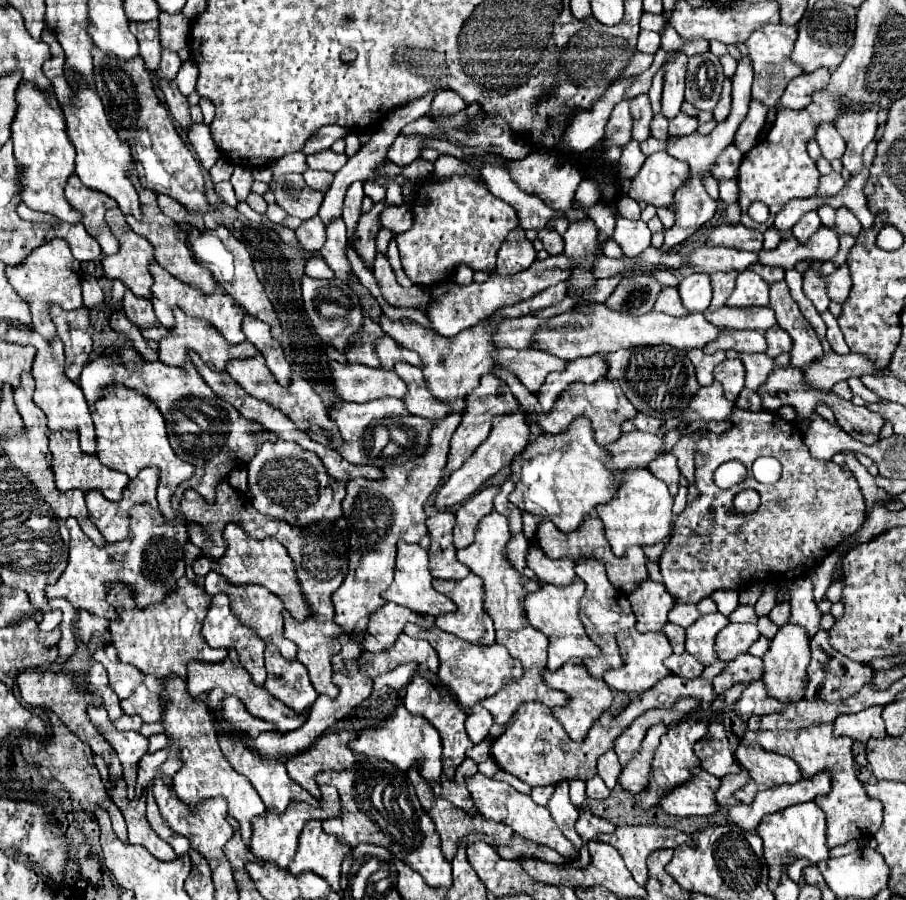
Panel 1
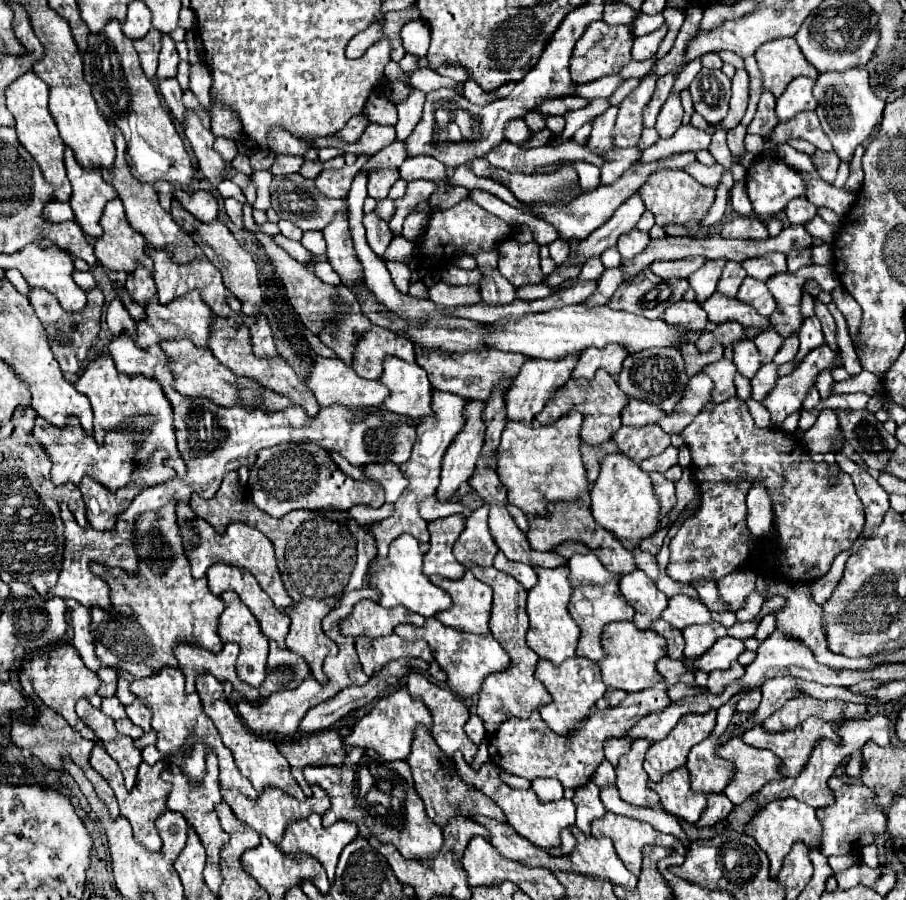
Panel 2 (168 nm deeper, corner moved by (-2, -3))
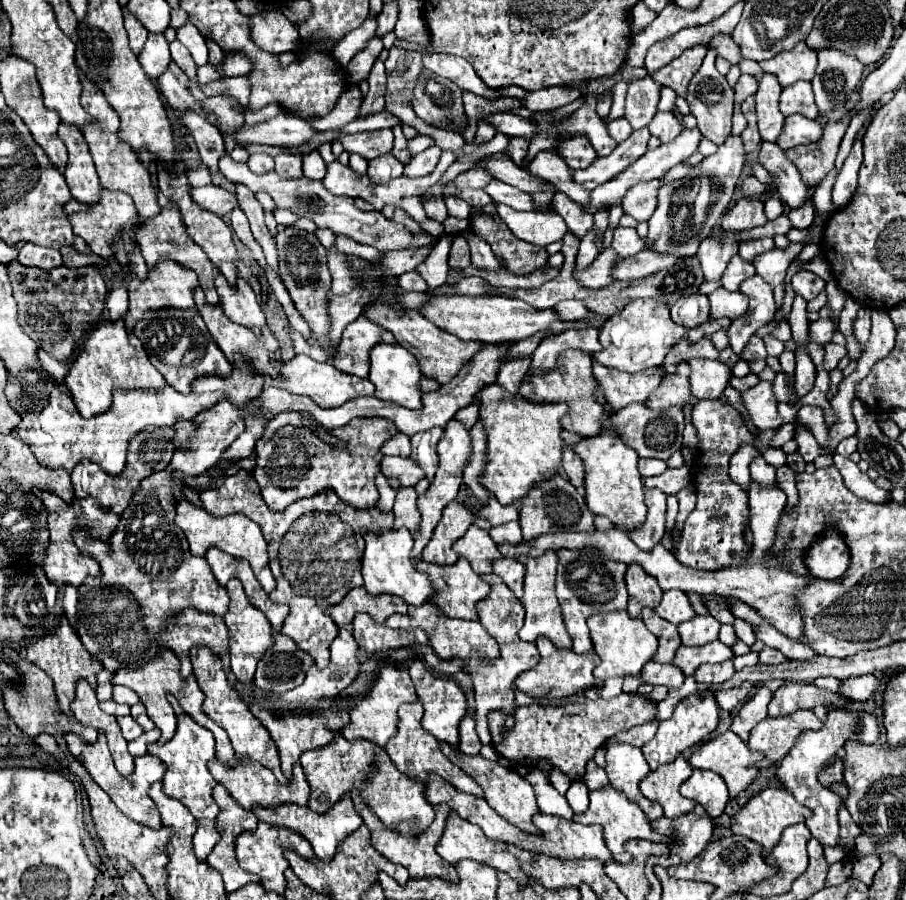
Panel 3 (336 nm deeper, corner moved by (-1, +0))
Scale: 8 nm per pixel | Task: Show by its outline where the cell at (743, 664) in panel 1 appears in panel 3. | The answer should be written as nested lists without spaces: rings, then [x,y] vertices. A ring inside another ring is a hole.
[[[723,661],[723,663],[717,663],[717,665],[701,665],[697,671],[695,671],[695,679],[697,683],[705,683],[705,685],[715,685],[715,683],[723,683],[727,679],[731,679],[735,673],[735,667],[733,667],[733,661]]]

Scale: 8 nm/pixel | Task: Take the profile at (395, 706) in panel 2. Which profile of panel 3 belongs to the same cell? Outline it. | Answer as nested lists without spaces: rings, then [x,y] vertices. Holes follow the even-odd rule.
[[[383,667],[379,671],[379,677],[375,681],[375,685],[371,687],[371,691],[367,693],[367,697],[363,697],[363,701],[349,713],[351,715],[351,723],[341,731],[343,737],[349,741],[355,739],[367,739],[379,747],[385,747],[387,741],[391,737],[395,737],[397,733],[397,723],[399,723],[399,707],[403,703],[415,703],[417,695],[415,695],[415,687],[411,683],[411,677],[407,673],[405,667]]]

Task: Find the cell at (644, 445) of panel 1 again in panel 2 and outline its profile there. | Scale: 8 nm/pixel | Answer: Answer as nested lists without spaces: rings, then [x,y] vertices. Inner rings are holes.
[[[604,442],[604,444],[596,444],[596,446],[588,446],[588,444],[580,444],[580,452],[582,452],[582,460],[584,460],[584,468],[586,468],[586,476],[588,482],[592,484],[598,478],[600,472],[600,464],[598,460],[604,458],[606,454],[618,452],[618,446],[614,442]]]

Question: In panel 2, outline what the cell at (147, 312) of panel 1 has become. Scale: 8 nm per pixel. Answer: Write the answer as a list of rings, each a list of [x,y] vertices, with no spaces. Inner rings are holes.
[[[136,268],[136,272],[132,272],[132,276],[126,278],[124,286],[130,292],[130,296],[140,304],[148,302],[156,294],[152,272],[148,272],[148,268]]]

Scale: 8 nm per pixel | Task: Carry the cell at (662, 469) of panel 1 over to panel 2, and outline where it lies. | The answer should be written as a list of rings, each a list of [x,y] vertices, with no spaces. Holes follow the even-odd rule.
[[[652,472],[650,474],[650,480],[652,480],[652,488],[656,492],[656,498],[660,500],[660,520],[670,512],[672,504],[676,502],[676,496],[674,496],[674,482],[666,480],[662,474],[658,472]]]

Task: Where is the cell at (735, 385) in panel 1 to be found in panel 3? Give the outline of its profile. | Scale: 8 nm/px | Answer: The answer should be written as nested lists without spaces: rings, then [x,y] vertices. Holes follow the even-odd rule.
[[[695,359],[691,365],[691,393],[697,399],[717,399],[731,379],[731,369],[719,359]]]

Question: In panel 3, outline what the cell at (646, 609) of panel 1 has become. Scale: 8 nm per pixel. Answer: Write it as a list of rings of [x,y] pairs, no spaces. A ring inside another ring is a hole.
[[[631,565],[625,575],[627,591],[629,591],[629,607],[627,613],[631,619],[641,617],[641,611],[645,607],[655,609],[663,597],[663,591],[659,589],[657,581],[645,573],[639,565]]]

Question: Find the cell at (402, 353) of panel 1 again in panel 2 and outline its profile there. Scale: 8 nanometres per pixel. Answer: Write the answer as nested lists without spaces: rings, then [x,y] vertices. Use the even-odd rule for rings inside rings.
[[[372,326],[356,344],[356,356],[352,360],[352,368],[358,376],[368,380],[378,380],[382,374],[384,356],[398,356],[406,362],[414,362],[414,344],[408,338],[396,336],[390,330],[380,326]]]

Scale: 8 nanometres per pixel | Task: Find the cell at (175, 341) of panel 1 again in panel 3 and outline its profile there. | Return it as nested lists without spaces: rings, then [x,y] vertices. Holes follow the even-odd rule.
[[[165,259],[155,269],[149,271],[145,281],[131,277],[127,285],[127,291],[129,291],[129,311],[125,315],[127,333],[133,333],[135,323],[141,321],[147,311],[159,311],[165,307],[177,307],[181,311],[197,311],[195,301],[193,301],[195,287],[199,287],[195,273],[191,273],[189,269],[183,269],[181,265],[175,265],[175,261],[165,261]]]

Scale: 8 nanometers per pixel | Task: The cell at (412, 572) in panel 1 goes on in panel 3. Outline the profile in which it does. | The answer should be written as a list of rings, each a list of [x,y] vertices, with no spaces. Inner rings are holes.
[[[397,529],[397,531],[383,531],[379,535],[375,533],[363,533],[365,535],[365,553],[361,559],[363,565],[363,579],[365,589],[369,595],[377,597],[381,593],[397,595],[407,605],[423,605],[431,599],[435,593],[431,587],[429,577],[425,577],[421,571],[415,569],[415,563],[411,561],[411,549],[413,549],[413,535],[409,529]]]

